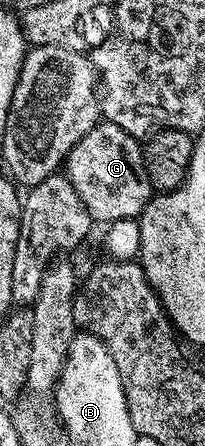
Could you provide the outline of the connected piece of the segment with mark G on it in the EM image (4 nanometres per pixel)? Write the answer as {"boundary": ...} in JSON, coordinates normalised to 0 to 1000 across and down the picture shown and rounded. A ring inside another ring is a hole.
{"boundary":[[[517,271],[468,276],[376,325],[356,325],[317,359],[317,390],[376,424],[395,451],[415,451],[468,502],[537,504],[595,491],[673,491],[746,444],[683,314]]]}

